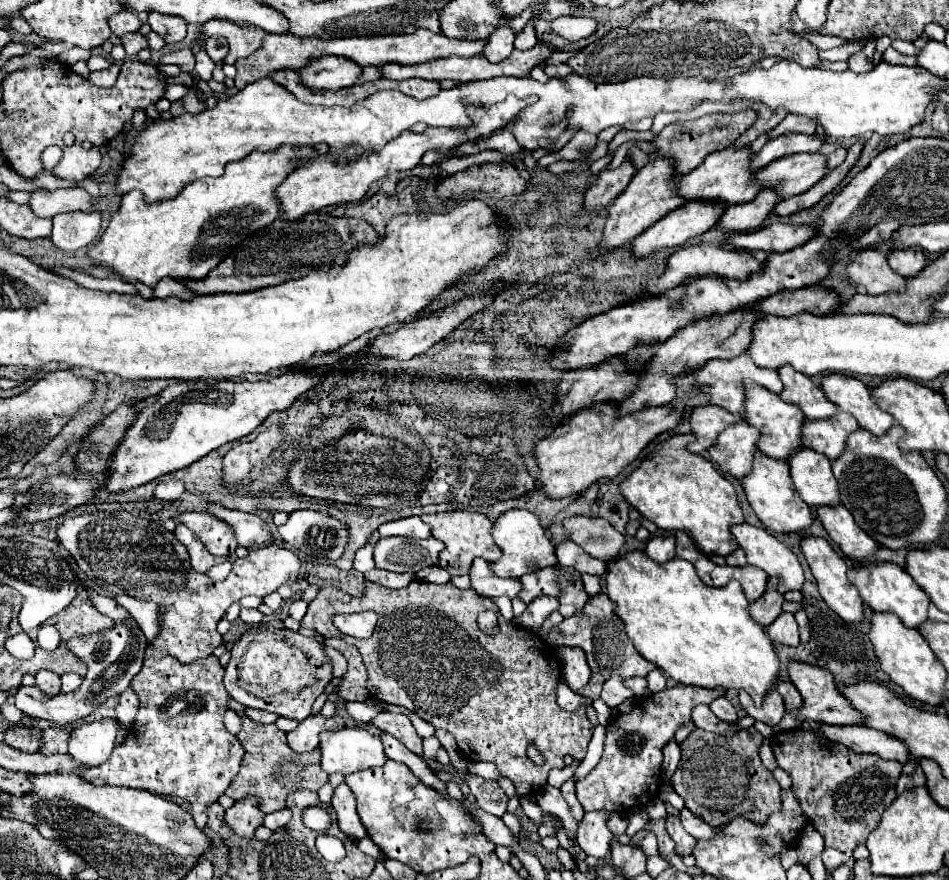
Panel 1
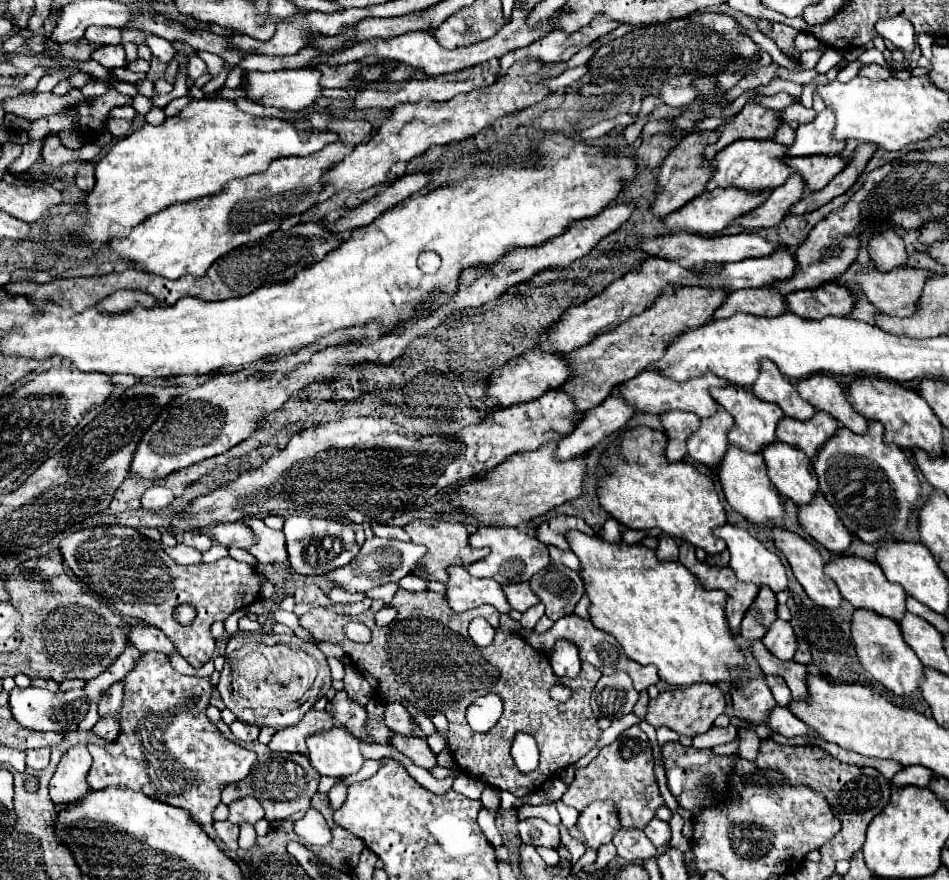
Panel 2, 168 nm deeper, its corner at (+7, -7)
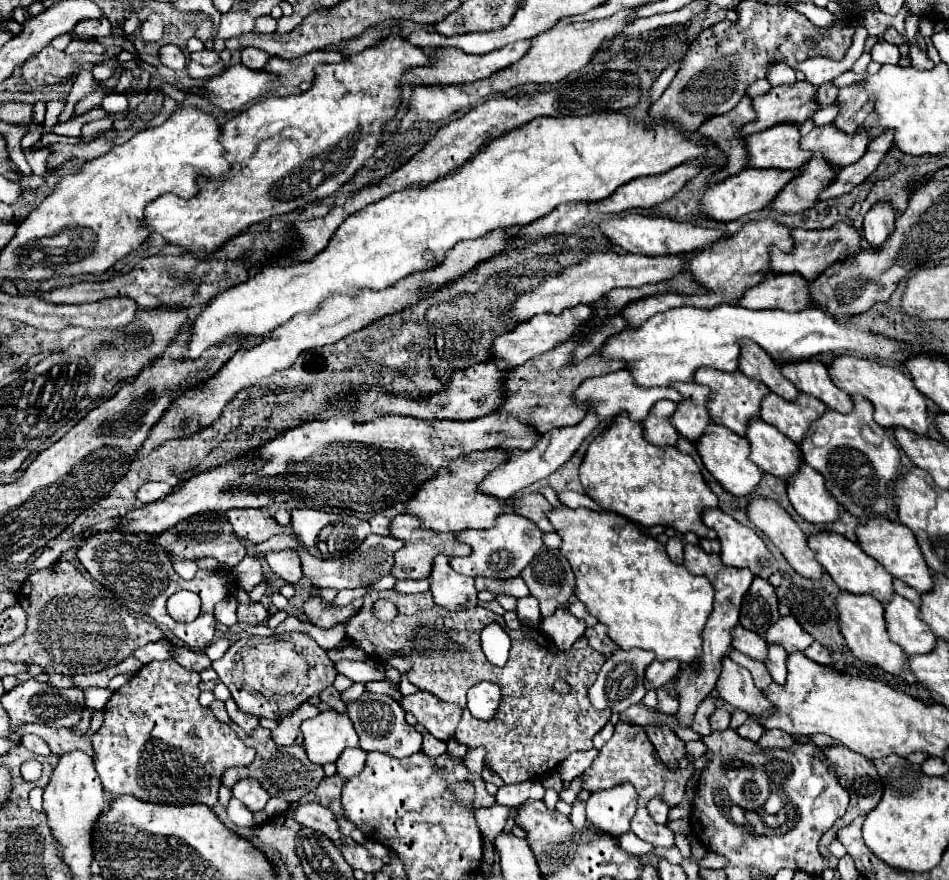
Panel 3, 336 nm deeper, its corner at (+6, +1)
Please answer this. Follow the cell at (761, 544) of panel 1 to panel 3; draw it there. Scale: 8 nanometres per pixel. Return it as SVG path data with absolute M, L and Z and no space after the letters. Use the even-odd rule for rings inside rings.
M707 509L703 523L717 531L721 541L721 559L725 565L749 569L753 575L769 579L777 573L777 561L763 539L749 527L735 521L721 509Z

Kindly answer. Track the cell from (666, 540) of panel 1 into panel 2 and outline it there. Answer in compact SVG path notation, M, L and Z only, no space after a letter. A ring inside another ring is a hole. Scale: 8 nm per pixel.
M662 535L656 553L658 553L658 559L662 561L678 561L678 543L672 537Z

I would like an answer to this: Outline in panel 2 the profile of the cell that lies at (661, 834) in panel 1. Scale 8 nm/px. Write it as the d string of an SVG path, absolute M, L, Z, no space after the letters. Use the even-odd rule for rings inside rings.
M654 817L654 819L646 825L644 833L646 833L646 837L648 837L656 847L662 847L662 845L666 845L666 843L670 841L670 825L668 825L666 821L658 819L658 817Z

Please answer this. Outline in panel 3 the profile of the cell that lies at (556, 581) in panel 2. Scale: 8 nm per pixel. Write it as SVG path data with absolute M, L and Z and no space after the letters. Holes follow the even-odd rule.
M543 547L539 555L521 573L531 595L539 599L541 615L553 615L575 595L575 575L565 555L557 549Z

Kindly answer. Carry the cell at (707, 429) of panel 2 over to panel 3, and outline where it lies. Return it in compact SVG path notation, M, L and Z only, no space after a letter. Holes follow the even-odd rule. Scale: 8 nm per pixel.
M673 383L677 391L685 395L685 401L677 405L675 415L671 417L671 423L691 443L697 443L707 425L711 425L711 417L707 411L707 399L709 391L703 385L697 383Z

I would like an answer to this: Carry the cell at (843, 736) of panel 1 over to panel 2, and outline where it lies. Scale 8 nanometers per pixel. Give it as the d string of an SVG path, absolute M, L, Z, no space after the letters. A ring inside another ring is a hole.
M780 705L772 707L772 711L768 713L766 727L770 727L774 733L780 733L784 737L796 737L796 735L814 737L814 735L810 735L810 729L790 713L790 709L780 707Z

